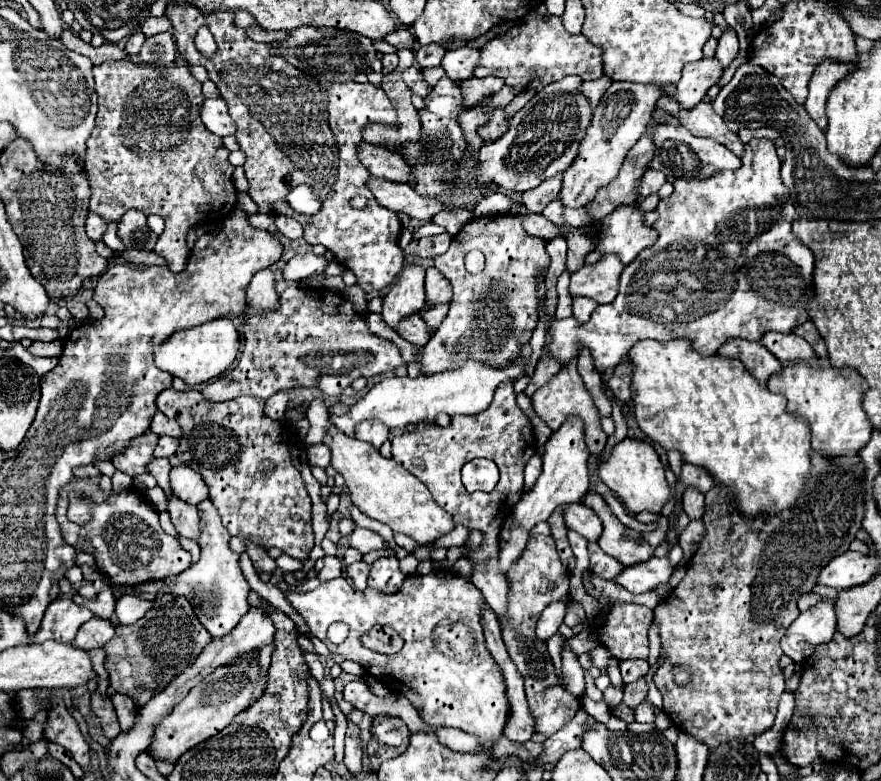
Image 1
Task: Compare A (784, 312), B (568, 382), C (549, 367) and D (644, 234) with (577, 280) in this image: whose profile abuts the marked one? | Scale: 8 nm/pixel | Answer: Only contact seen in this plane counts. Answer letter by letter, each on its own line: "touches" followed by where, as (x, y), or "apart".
A: touches (618, 289)
B: apart
C: apart
D: touches (618, 257)

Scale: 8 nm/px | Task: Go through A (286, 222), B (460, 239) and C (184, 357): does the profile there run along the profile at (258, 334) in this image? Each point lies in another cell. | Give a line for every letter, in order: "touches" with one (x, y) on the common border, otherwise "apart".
A: apart
B: touches (387, 339)
C: touches (225, 370)

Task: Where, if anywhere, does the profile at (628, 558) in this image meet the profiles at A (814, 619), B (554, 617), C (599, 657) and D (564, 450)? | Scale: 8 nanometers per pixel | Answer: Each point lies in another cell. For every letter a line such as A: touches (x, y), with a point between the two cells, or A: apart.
A: apart
B: apart
C: apart
D: touches (583, 494)

